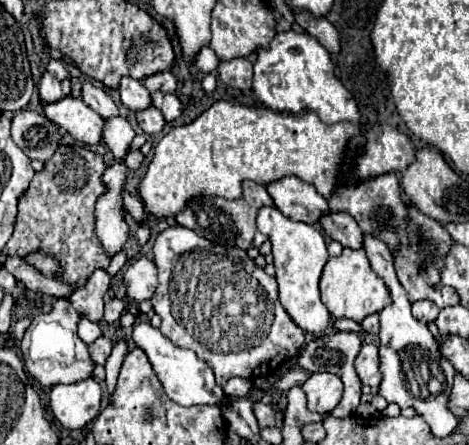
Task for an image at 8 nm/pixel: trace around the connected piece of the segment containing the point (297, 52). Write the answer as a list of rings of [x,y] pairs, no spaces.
[[[289,29],[285,33],[277,33],[269,47],[257,49],[257,61],[253,65],[253,93],[273,111],[289,111],[297,115],[309,109],[325,123],[359,123],[361,119],[351,93],[333,75],[329,51],[305,31],[297,33],[295,29]]]

